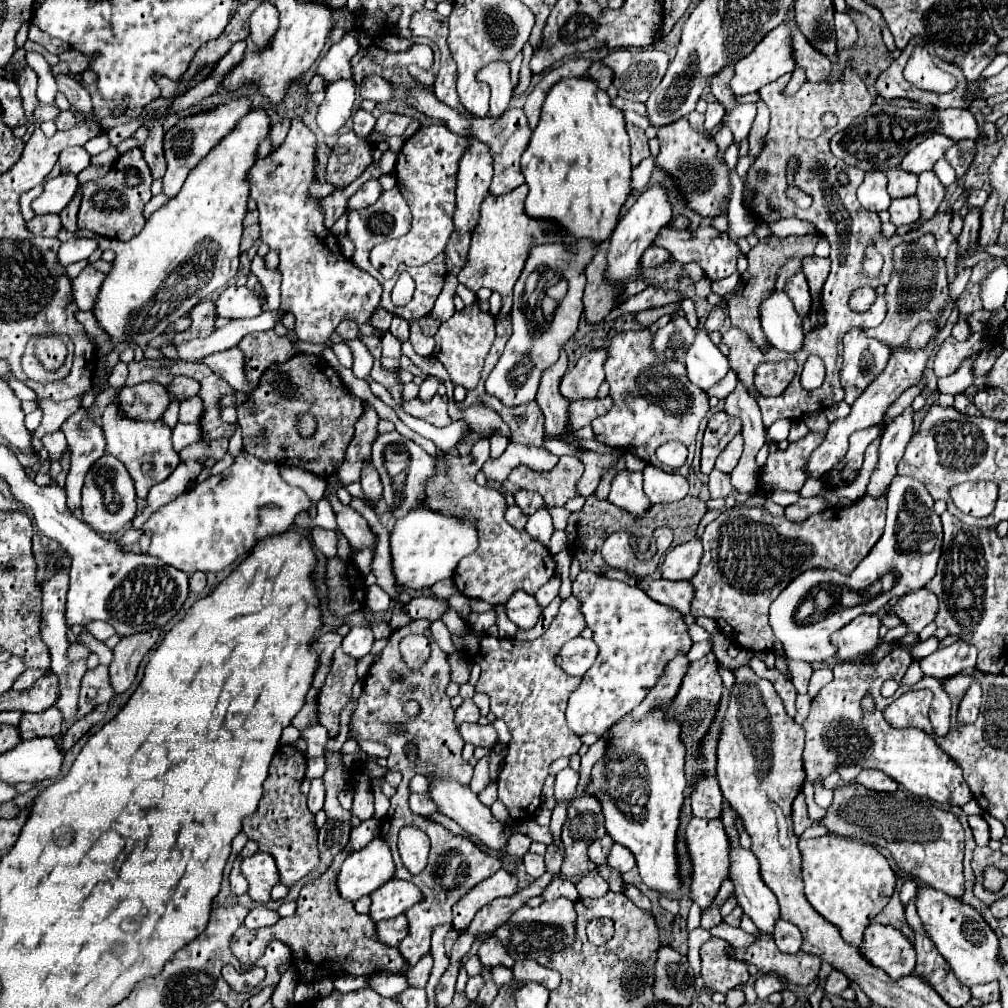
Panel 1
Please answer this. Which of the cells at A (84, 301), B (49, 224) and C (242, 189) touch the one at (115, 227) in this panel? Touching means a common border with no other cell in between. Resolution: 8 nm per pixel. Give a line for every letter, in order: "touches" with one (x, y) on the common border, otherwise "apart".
A: apart
B: apart
C: touches (113, 238)

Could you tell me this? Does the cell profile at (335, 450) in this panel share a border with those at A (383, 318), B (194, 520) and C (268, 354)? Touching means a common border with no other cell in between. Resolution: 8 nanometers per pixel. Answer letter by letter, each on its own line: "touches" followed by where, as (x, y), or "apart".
A: apart
B: touches (261, 458)
C: touches (271, 365)

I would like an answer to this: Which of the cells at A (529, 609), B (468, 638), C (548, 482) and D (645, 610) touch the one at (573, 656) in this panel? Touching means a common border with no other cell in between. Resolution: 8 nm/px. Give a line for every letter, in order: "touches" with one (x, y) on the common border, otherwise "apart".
A: apart
B: touches (557, 661)
C: apart
D: touches (595, 657)

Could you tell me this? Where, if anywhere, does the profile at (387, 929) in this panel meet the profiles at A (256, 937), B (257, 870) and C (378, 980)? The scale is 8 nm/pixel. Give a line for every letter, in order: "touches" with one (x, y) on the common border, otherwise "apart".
A: touches (380, 940)
B: apart
C: apart

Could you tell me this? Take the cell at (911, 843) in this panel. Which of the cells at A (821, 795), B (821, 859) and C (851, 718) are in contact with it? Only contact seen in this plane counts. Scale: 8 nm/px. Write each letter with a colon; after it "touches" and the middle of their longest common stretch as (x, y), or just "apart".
A: touches (832, 800)
B: touches (869, 844)
C: touches (909, 792)

